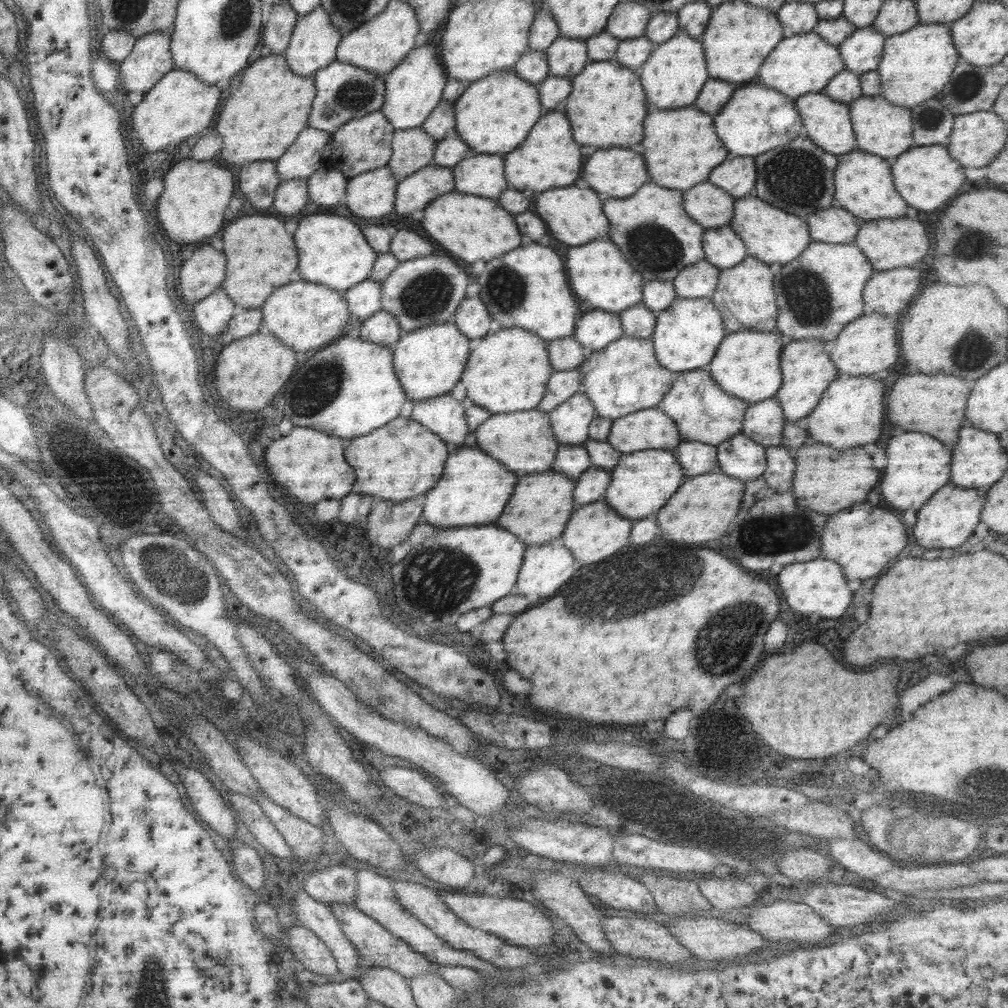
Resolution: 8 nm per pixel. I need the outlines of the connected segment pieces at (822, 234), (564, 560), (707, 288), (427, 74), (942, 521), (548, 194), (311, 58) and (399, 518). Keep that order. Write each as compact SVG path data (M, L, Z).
M833 206L806 217L812 241L830 244L853 243L864 223L843 208Z
M561 537L546 544L529 546L524 553L524 560L512 594L525 596L530 600L530 608L538 606L540 600L552 598L558 592L558 588L576 574L580 566L582 565L575 560L574 555L564 546Z
M706 259L683 268L672 280L678 298L708 299L715 291L720 271Z
M432 45L414 47L396 68L385 75L386 96L380 111L395 130L420 127L442 101L447 79L439 52Z
M952 483L945 484L922 508L917 511L917 520L912 534L922 548L956 548L964 544L980 524L982 507L986 496L978 490L960 488Z
M578 186L554 188L542 192L535 200L536 214L546 222L548 232L566 246L578 246L578 244L586 244L586 240L608 236L610 224L602 212L602 202L598 194L590 188L578 188Z
M318 5L312 12L299 18L283 55L294 74L298 76L314 75L317 70L328 66L335 60L342 37L342 31L334 28L334 24L330 24L327 10Z
M421 498L410 499L400 504L394 504L390 501L376 501L366 522L366 534L368 534L371 544L376 549L380 547L390 550L404 542L417 523L422 522L422 505Z

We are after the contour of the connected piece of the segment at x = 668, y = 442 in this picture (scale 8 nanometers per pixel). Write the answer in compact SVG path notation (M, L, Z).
M655 407L615 419L608 434L606 441L622 454L650 449L670 451L683 441L676 423Z

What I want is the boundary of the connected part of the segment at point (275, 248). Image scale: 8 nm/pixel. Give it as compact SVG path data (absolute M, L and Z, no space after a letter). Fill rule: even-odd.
M272 216L238 218L224 229L222 240L224 240L222 252L227 258L227 269L219 288L235 302L238 308L260 309L277 288L301 278L298 272L298 253L293 234L286 231L284 222L278 218L272 218Z

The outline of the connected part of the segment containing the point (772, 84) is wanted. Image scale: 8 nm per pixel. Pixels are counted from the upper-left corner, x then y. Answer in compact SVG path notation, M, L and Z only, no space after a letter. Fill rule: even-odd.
M810 32L784 37L761 64L757 75L760 85L796 99L809 93L820 93L844 69L839 45L830 44L819 34Z

